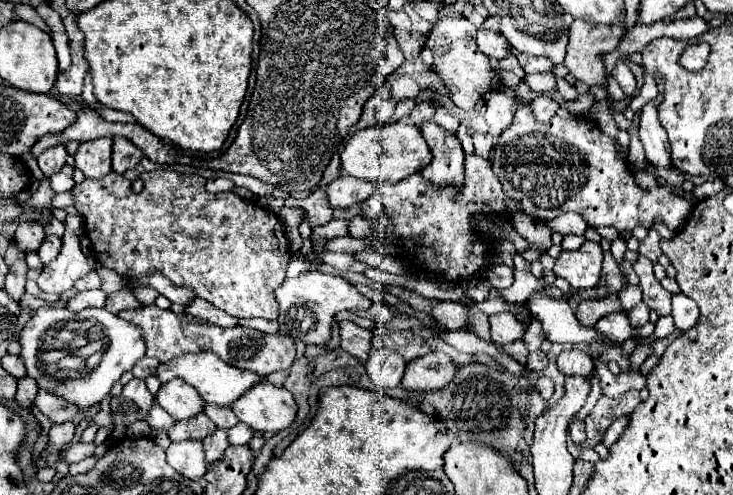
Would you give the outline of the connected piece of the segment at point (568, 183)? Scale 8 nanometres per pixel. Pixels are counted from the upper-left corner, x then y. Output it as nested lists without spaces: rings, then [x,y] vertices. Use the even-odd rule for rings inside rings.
[[[526,101],[494,145],[490,163],[504,193],[520,201],[522,211],[540,221],[576,211],[594,229],[614,227],[620,233],[630,233],[634,227],[652,229],[660,221],[670,231],[680,231],[690,217],[690,201],[676,195],[668,185],[658,185],[650,191],[640,189],[626,165],[626,149],[622,147],[622,161],[618,153],[616,139],[602,133],[596,121],[554,117],[550,123],[538,123],[530,111],[530,101]]]

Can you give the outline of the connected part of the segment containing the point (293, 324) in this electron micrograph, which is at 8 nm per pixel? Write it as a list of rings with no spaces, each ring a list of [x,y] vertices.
[[[320,271],[302,273],[294,279],[286,279],[280,289],[276,289],[276,301],[280,305],[280,335],[290,335],[292,339],[300,339],[304,343],[326,345],[330,341],[334,315],[340,311],[356,311],[368,309],[372,301],[364,297],[354,285],[336,275],[326,275]]]

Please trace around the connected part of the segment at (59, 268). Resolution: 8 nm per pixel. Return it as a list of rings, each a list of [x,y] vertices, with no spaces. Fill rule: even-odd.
[[[68,215],[66,219],[66,233],[62,237],[64,245],[60,255],[44,265],[40,277],[38,277],[38,287],[48,293],[64,293],[72,289],[74,281],[84,277],[86,273],[96,269],[96,261],[86,257],[80,251],[80,241],[78,235],[84,233],[84,223],[80,215]]]

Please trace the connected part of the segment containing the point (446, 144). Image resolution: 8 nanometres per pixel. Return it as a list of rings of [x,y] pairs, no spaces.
[[[424,123],[422,135],[434,157],[430,165],[420,171],[420,175],[432,185],[456,187],[458,191],[464,175],[464,153],[458,137],[450,135],[436,123]]]

